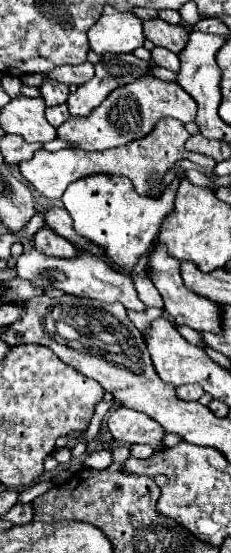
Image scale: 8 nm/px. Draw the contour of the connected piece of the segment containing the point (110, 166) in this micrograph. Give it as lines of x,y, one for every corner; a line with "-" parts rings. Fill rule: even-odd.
161,118
153,132
141,140
135,140
131,144
125,144
121,148
111,148
111,150
101,150
101,152
85,152
85,150
59,150
59,152
47,152
47,150
37,150
31,160
21,162
19,170
21,174
49,200
61,200
65,188
85,176
91,174
115,174
115,176
125,176
133,182
135,190
141,196
151,196
153,186
151,186
151,174
163,176
167,170
171,170
179,160
189,160
193,162
199,172
203,172
207,178
215,178
215,160
209,156
201,156
197,152
189,152
185,148
185,142
189,138
189,132
185,126
175,120
175,118

